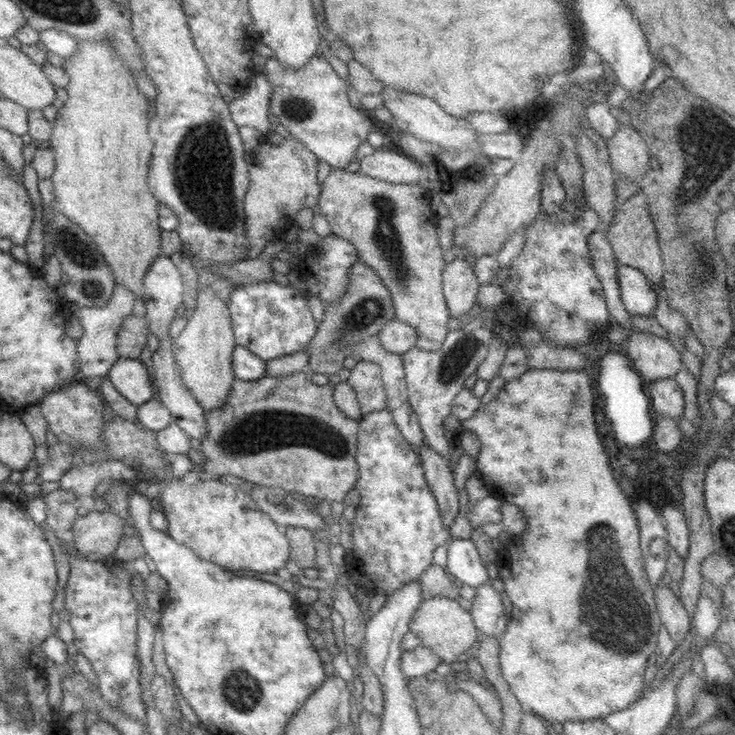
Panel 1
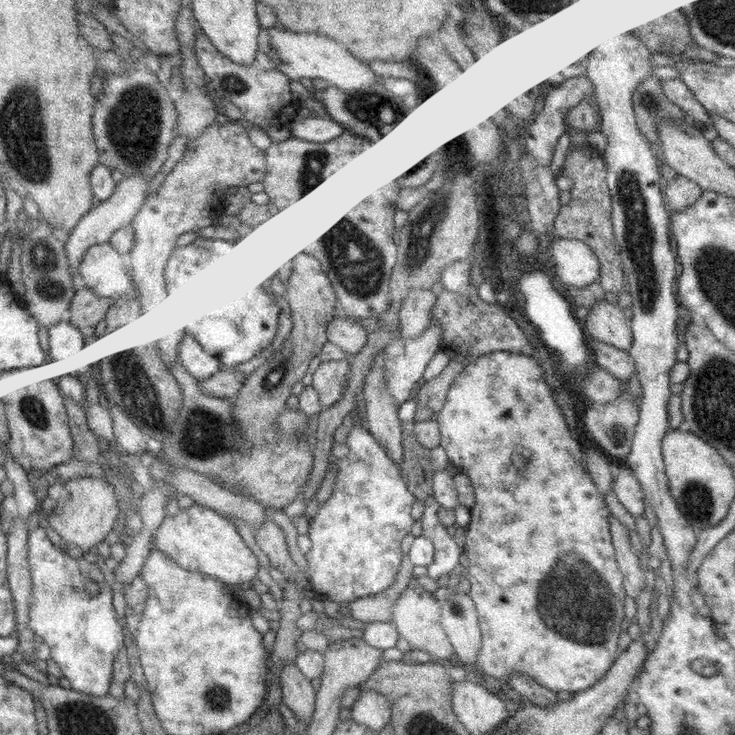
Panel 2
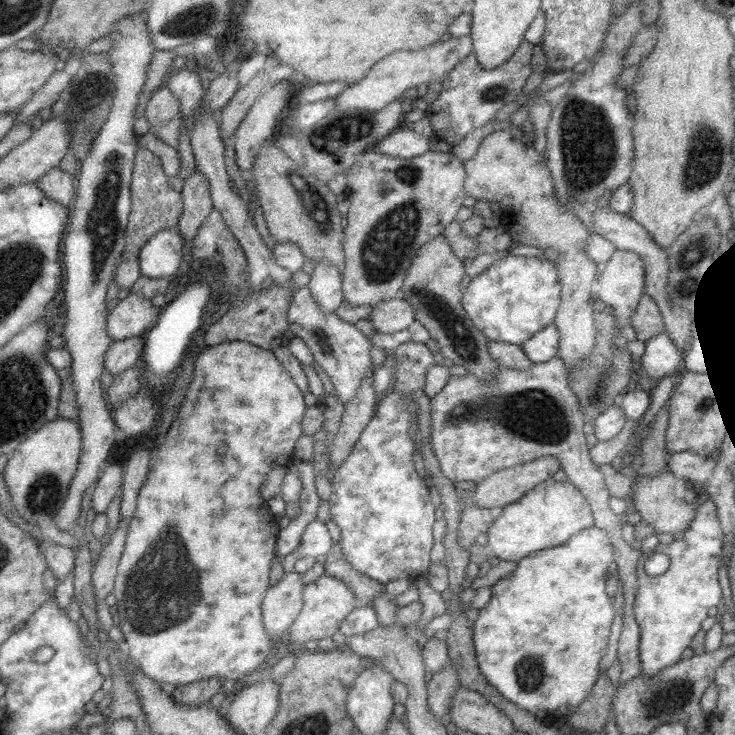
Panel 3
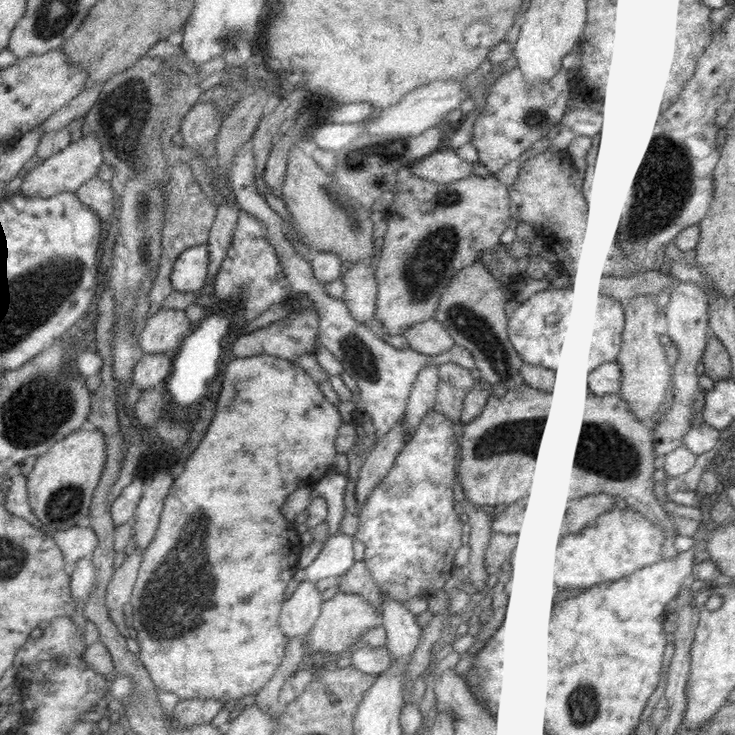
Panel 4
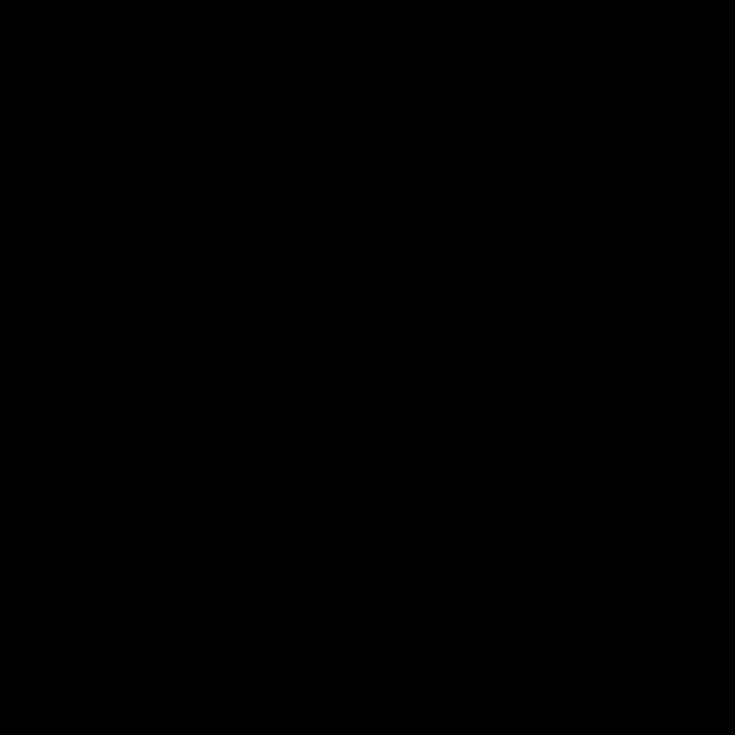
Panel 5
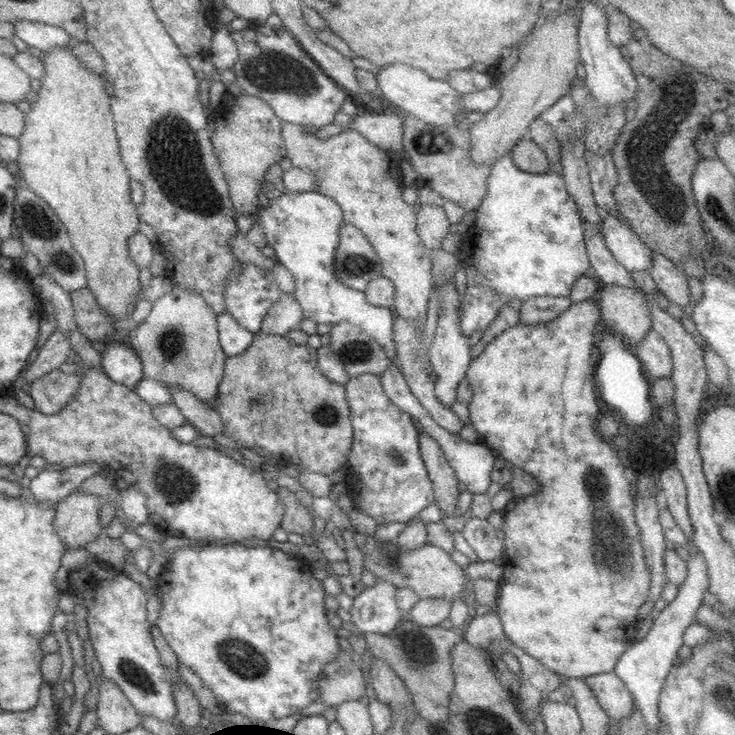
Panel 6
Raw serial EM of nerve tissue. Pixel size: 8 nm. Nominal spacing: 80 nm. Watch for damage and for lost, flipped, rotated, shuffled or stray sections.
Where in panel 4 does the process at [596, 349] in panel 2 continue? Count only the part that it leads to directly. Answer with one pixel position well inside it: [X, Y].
[150, 370]

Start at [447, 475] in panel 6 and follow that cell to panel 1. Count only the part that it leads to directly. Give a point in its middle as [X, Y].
[440, 478]

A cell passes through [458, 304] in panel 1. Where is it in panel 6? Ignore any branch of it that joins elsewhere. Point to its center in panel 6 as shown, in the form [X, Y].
[433, 226]

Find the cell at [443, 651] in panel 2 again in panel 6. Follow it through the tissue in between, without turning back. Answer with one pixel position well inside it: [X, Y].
[431, 573]

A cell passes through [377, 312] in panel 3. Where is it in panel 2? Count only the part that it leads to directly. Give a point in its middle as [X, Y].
[349, 336]

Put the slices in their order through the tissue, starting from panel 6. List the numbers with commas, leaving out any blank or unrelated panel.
6, 1, 4, 3, 2

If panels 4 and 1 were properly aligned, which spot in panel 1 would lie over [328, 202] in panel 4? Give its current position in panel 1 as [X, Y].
[493, 209]

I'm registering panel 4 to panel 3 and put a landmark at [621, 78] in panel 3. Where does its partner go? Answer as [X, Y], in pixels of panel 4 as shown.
[711, 116]

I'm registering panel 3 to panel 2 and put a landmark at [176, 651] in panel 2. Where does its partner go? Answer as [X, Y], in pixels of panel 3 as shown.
[573, 625]

